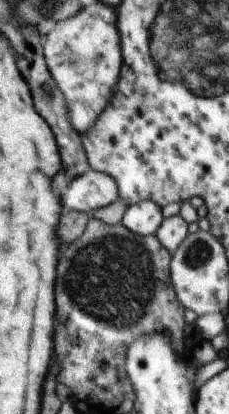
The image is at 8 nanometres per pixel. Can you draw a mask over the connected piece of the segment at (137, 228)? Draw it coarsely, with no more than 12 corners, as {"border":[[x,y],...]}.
{"border":[[146,200],[130,205],[121,224],[133,233],[154,235],[162,207]]}

